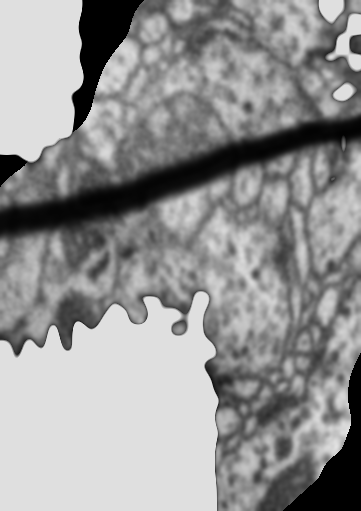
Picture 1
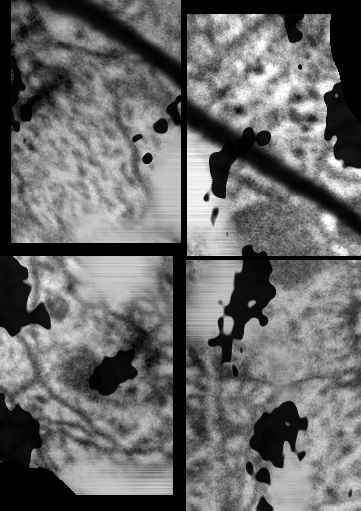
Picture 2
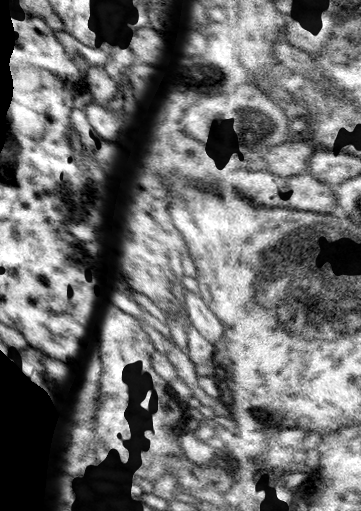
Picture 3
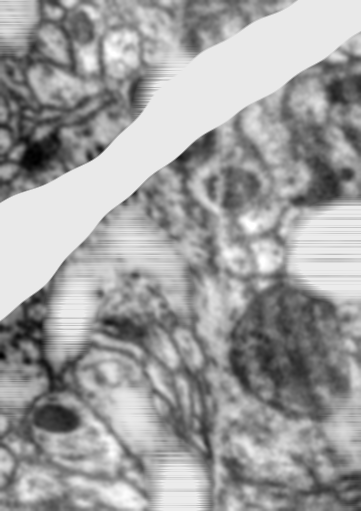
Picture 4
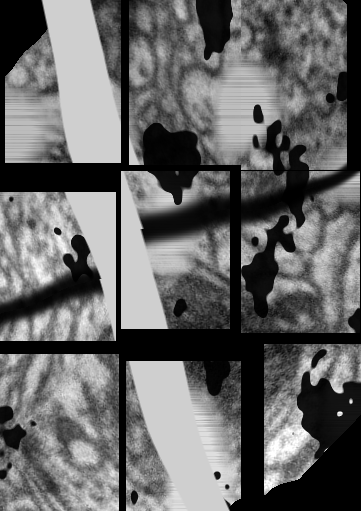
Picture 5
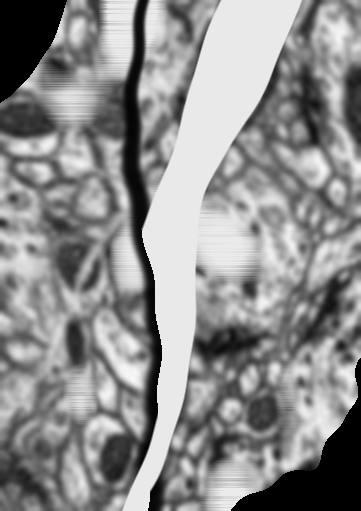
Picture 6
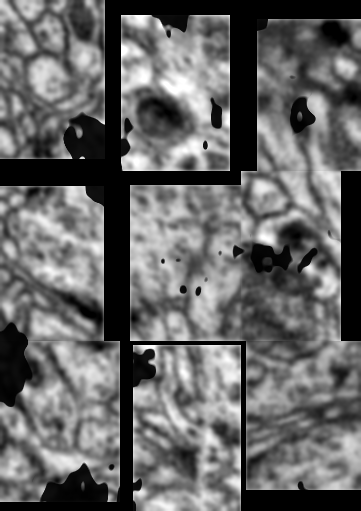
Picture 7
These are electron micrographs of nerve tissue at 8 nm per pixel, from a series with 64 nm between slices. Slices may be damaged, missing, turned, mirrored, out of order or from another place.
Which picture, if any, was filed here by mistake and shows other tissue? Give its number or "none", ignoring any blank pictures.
none

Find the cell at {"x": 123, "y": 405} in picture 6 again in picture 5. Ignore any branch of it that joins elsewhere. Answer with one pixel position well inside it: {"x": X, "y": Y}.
{"x": 236, "y": 57}

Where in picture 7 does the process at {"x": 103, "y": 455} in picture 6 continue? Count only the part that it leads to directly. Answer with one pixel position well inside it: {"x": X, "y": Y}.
{"x": 85, "y": 27}

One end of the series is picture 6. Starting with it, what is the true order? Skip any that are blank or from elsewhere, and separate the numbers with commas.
6, 2, 3, 1, 4, 7, 5

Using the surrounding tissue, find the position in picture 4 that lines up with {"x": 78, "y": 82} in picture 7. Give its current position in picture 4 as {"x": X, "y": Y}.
{"x": 79, "y": 92}

